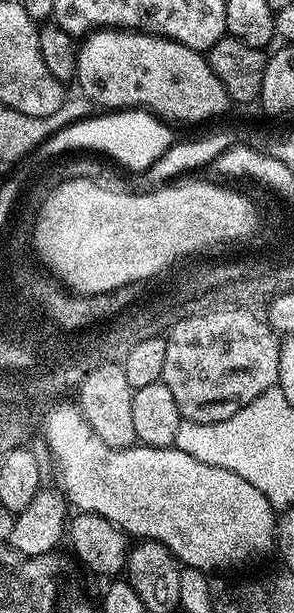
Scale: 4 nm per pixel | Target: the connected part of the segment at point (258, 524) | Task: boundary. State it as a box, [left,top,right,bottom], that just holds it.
[42,403,276,575]

